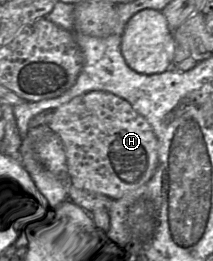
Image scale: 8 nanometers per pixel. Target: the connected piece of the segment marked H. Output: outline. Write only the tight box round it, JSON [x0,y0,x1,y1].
[48,92,158,200]

